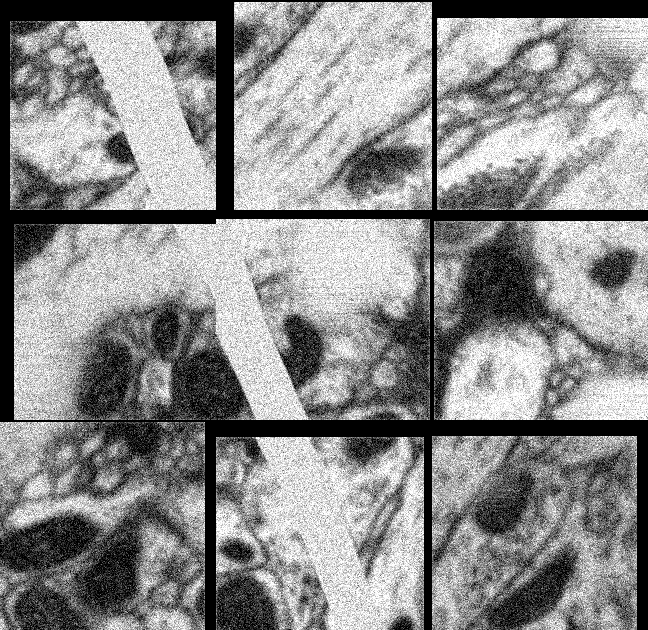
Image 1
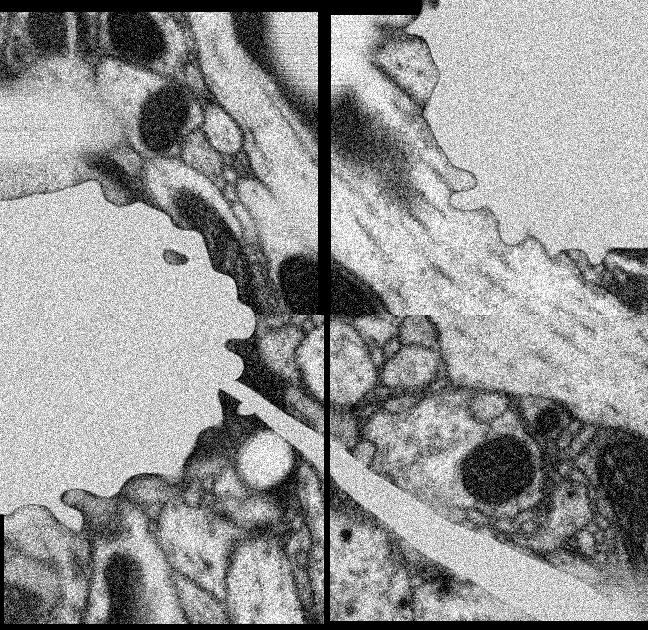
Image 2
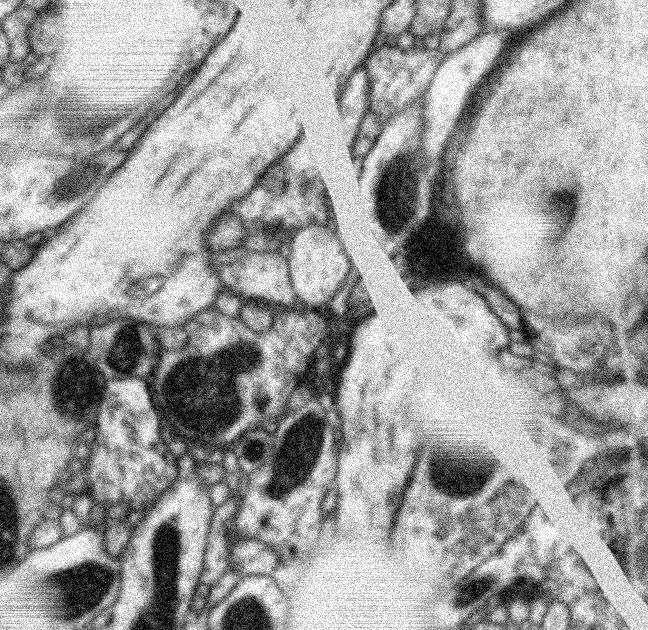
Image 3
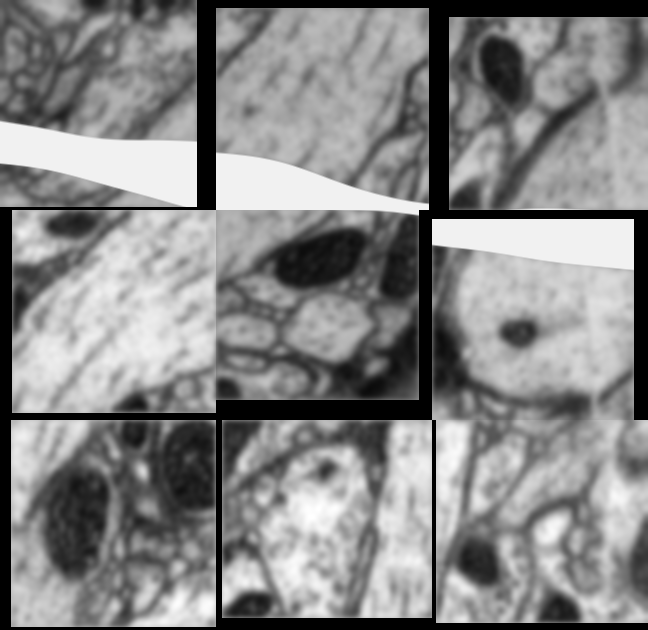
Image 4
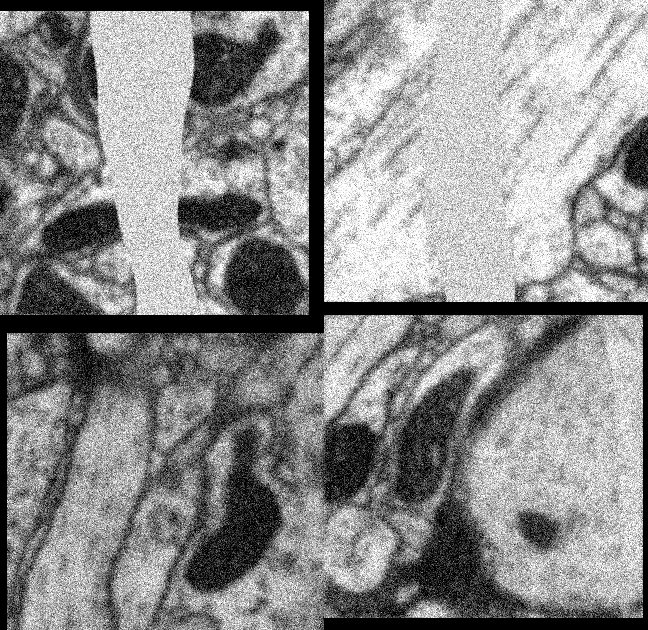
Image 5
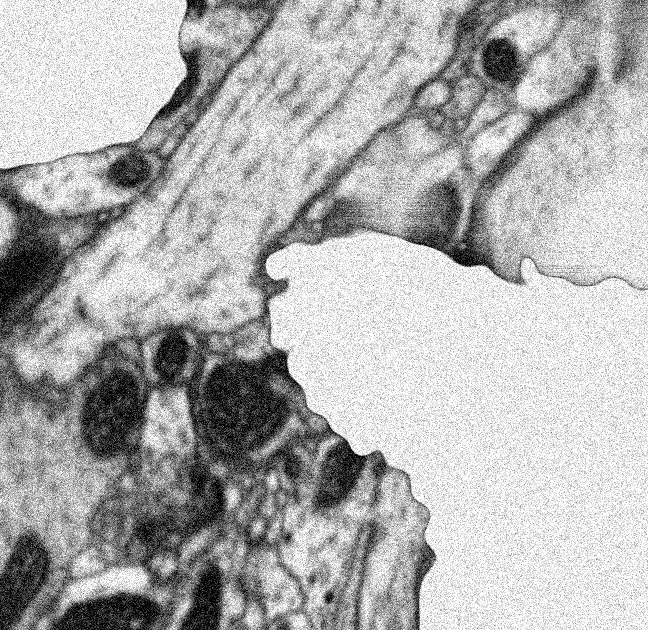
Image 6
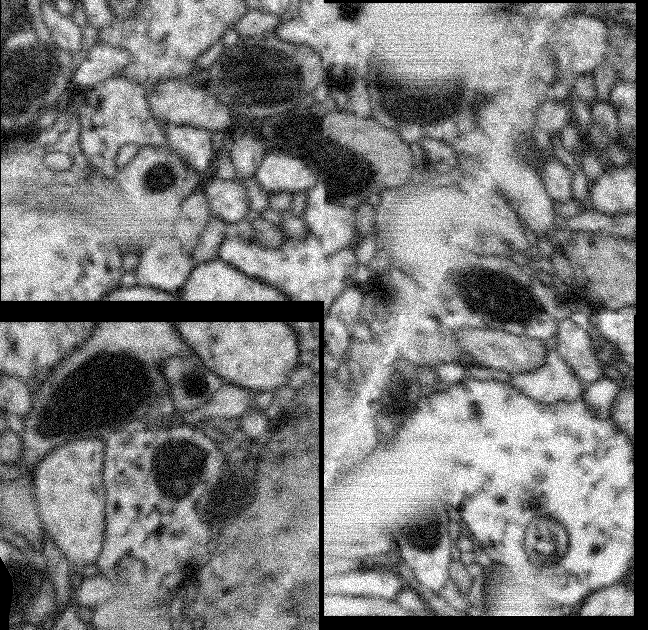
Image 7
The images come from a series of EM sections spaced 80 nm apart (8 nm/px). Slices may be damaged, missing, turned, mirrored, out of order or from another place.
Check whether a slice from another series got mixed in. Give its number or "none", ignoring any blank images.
7

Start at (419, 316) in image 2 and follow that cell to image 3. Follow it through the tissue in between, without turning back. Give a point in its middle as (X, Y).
(227, 232)

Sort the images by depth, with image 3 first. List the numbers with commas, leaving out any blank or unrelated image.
3, 6, 1, 4, 5, 2

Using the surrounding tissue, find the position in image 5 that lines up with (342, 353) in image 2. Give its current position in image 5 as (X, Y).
(347, 539)

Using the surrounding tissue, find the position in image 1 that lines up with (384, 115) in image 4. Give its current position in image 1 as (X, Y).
(484, 71)

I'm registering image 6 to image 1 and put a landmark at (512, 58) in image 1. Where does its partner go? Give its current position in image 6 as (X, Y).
(421, 99)

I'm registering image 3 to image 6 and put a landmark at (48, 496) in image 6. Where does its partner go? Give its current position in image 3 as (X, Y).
(17, 466)

